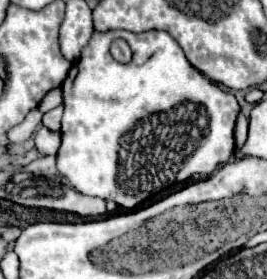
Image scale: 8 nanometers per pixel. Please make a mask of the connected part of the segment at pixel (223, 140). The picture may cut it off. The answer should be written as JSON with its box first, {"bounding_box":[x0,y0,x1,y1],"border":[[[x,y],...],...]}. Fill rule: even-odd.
{"bounding_box":[57,31,239,209],"border":[[[107,31],[93,33],[89,45],[81,51],[79,61],[73,63],[67,79],[61,85],[65,113],[61,121],[61,147],[57,153],[57,169],[71,185],[93,197],[115,201],[125,209],[135,209],[139,203],[151,199],[173,183],[191,179],[193,175],[207,177],[219,165],[227,163],[235,151],[235,119],[239,115],[239,103],[219,85],[201,75],[187,59],[179,43],[165,31]],[[115,39],[125,39],[133,51],[133,59],[127,65],[117,63],[109,47]],[[129,133],[129,181],[117,181],[119,177],[119,149],[121,139]]]}

